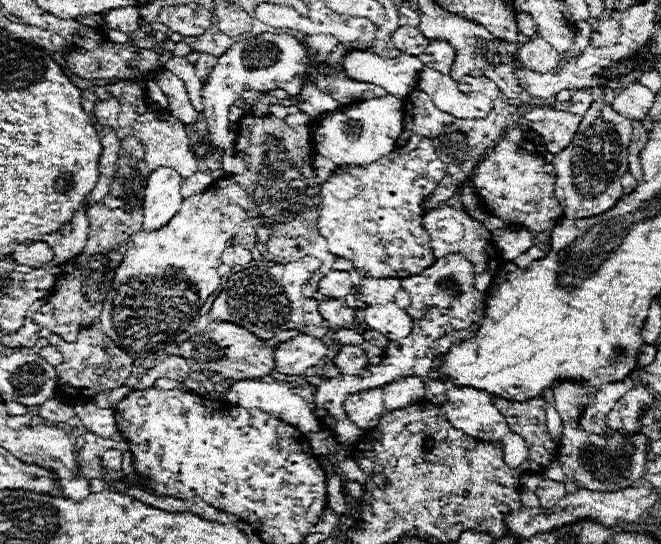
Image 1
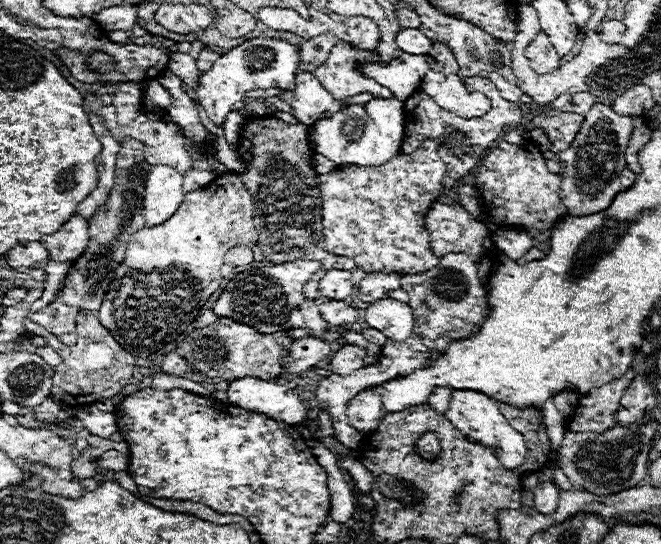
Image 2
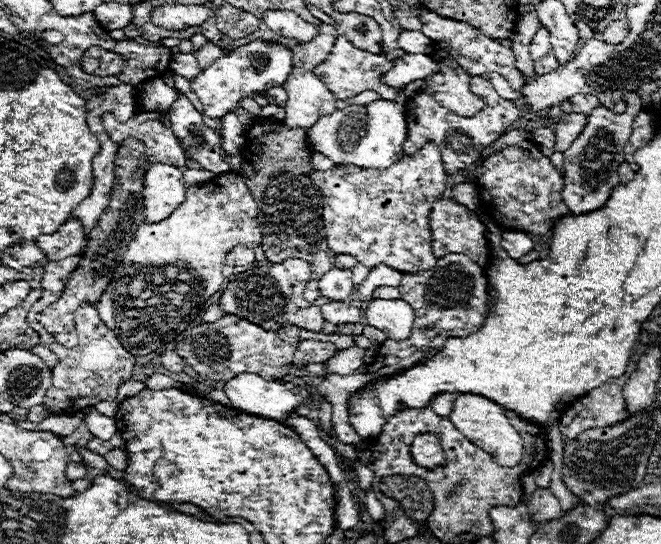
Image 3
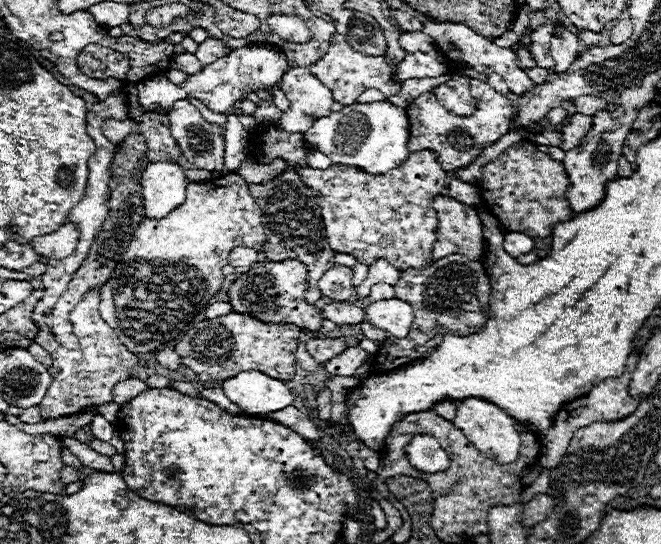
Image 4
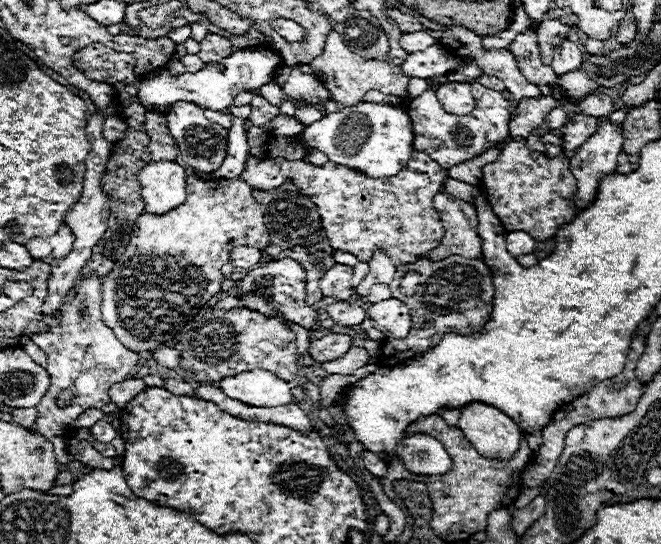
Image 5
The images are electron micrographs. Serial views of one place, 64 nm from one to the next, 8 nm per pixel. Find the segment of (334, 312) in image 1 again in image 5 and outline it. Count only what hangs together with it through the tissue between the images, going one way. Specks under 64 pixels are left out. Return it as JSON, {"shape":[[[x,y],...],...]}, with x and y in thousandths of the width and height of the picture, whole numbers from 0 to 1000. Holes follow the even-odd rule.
{"shape":[[[508,555],[493,563],[493,577],[511,596],[511,599],[539,599],[554,588],[554,574],[545,563],[536,563],[530,555]]]}

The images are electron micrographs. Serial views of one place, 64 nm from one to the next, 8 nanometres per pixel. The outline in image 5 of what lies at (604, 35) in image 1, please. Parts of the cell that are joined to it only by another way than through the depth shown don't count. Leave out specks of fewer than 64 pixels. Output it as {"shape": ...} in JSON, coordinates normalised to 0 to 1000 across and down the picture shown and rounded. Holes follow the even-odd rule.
{"shape":[[[950,37],[950,40],[938,40],[935,55],[929,59],[929,74],[932,74],[935,81],[947,81],[947,77],[953,77],[953,74],[959,74],[959,66],[962,66],[962,44],[959,44],[956,37]]]}

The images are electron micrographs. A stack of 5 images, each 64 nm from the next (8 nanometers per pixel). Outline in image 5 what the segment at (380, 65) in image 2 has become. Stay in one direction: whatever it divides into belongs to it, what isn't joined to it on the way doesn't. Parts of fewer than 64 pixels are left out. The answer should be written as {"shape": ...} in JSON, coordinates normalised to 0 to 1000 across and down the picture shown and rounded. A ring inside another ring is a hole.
{"shape":[[[666,81],[651,85],[641,96],[617,99],[617,107],[608,114],[608,132],[617,143],[663,143],[687,132],[699,118],[696,107],[687,107],[681,96],[675,96]]]}

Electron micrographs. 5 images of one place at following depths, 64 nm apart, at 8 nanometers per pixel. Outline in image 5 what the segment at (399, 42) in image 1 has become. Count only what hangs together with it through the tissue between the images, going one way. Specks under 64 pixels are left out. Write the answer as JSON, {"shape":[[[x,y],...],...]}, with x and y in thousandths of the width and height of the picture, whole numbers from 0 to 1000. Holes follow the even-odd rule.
{"shape":[[[635,55],[635,59],[617,59],[617,63],[608,63],[605,81],[608,81],[608,88],[611,88],[614,96],[626,96],[626,92],[644,92],[644,88],[657,85],[660,74],[657,74],[648,59]]]}

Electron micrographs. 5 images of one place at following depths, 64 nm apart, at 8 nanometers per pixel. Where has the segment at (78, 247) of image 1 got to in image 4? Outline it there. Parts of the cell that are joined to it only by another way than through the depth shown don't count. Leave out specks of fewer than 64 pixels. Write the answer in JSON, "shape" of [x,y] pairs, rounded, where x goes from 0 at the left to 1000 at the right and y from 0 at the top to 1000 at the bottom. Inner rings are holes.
{"shape":[[[97,412],[94,419],[88,419],[82,430],[67,430],[64,438],[51,438],[51,460],[57,460],[57,467],[70,471],[73,478],[94,478],[103,474],[112,456],[118,452],[118,423],[112,412]]]}

